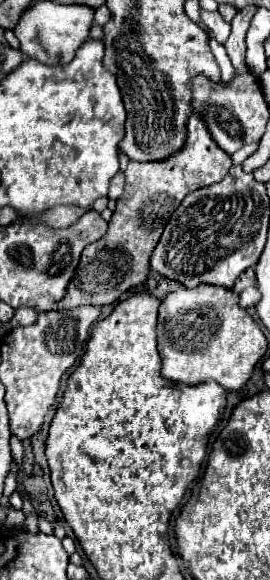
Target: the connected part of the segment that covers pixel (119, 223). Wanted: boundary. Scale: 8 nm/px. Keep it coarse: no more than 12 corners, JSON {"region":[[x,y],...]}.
{"region":[[192,115],[186,143],[128,163],[108,233],[82,251],[58,309],[144,283],[170,215],[232,161]]}

